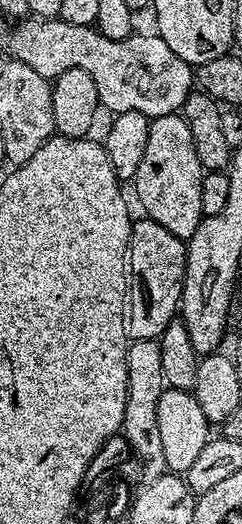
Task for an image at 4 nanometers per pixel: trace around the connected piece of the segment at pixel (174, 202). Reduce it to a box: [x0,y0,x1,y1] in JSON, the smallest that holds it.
[134,115,205,241]

